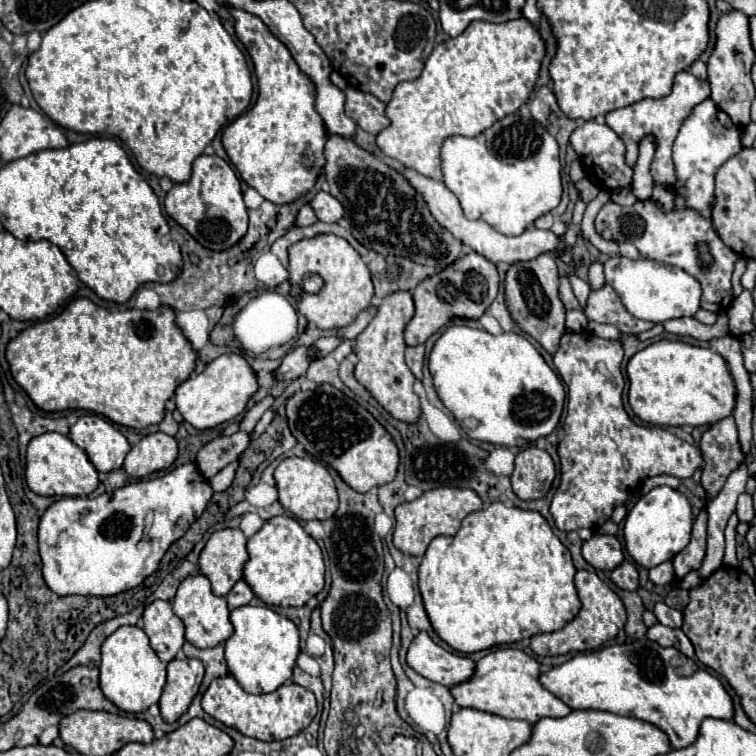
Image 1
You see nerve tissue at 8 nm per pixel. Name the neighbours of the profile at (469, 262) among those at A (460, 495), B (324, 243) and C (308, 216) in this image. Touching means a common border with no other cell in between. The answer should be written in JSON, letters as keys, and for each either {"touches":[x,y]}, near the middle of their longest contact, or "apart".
{"A":"apart","B":"apart","C":"apart"}

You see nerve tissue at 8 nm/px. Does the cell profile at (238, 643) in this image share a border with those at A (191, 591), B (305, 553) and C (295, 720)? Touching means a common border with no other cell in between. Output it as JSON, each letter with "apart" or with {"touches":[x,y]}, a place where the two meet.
{"A":{"touches":[233,627]},"B":{"touches":[265,603]},"C":{"touches":[258,693]}}

